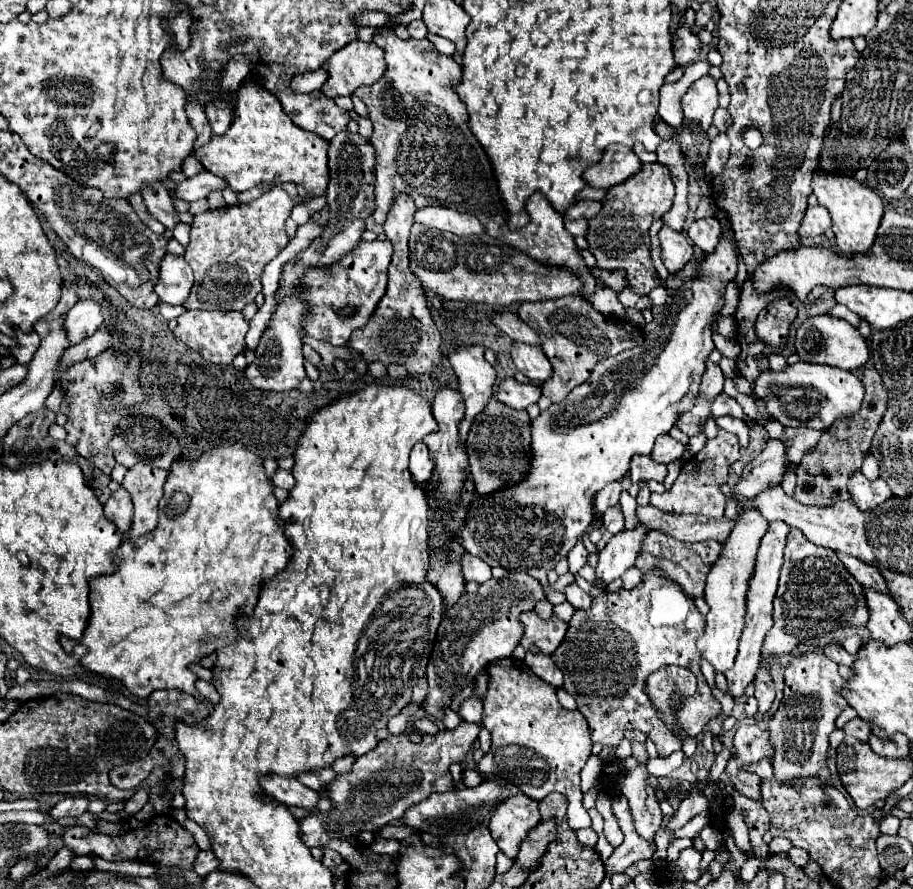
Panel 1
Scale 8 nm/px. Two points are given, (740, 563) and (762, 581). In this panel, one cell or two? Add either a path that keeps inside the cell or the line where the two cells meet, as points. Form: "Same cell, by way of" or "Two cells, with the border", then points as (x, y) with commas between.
Two cells, with the border (743, 632), (750, 581), (753, 579), (756, 557), (762, 544), (763, 536), (765, 536), (769, 529), (770, 522)

